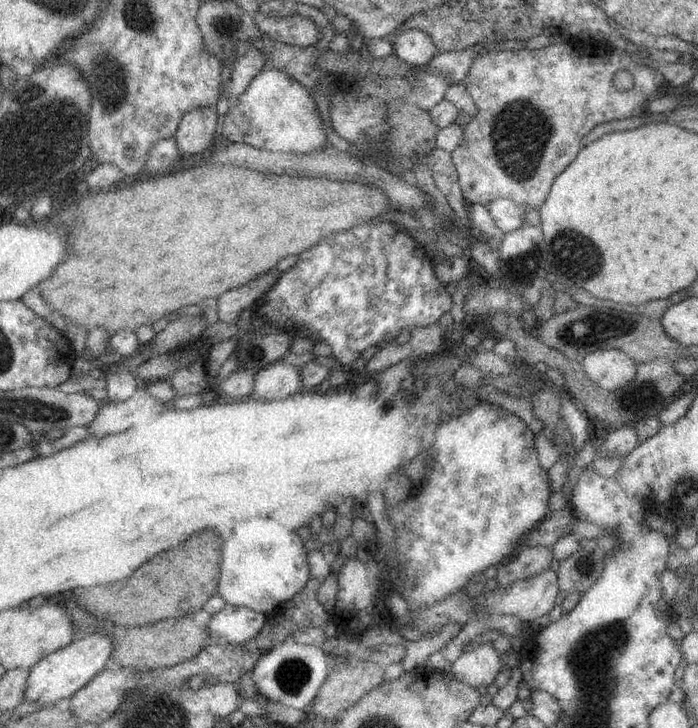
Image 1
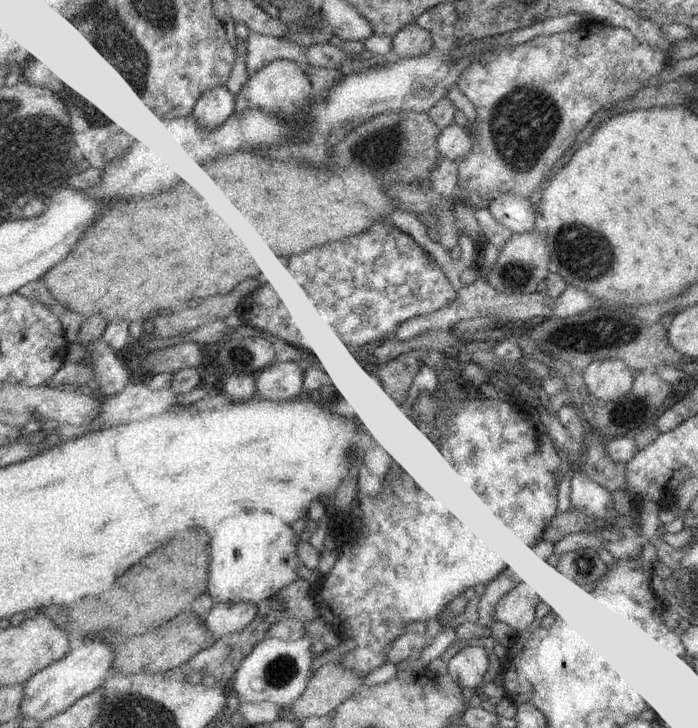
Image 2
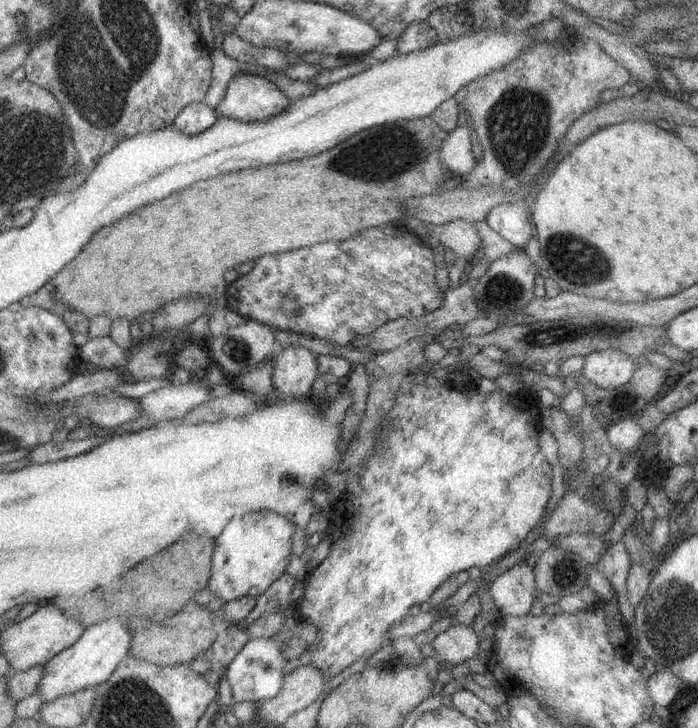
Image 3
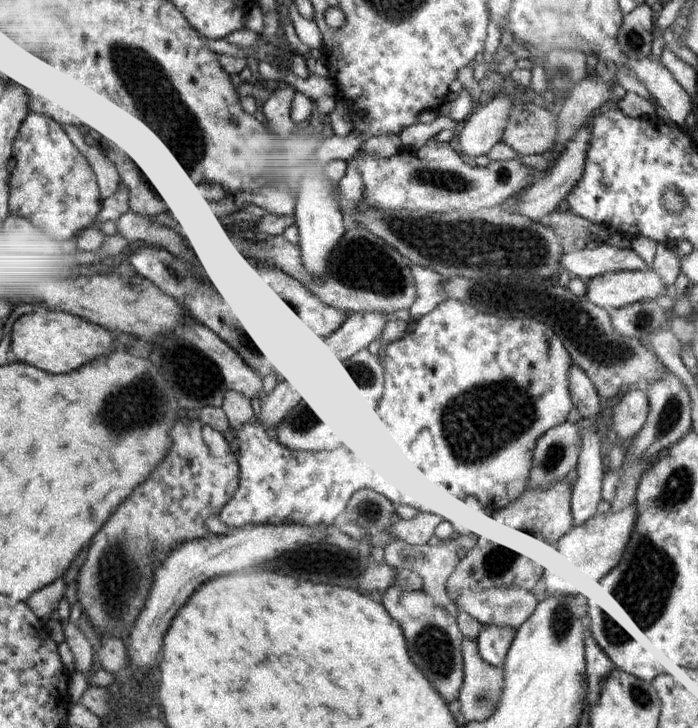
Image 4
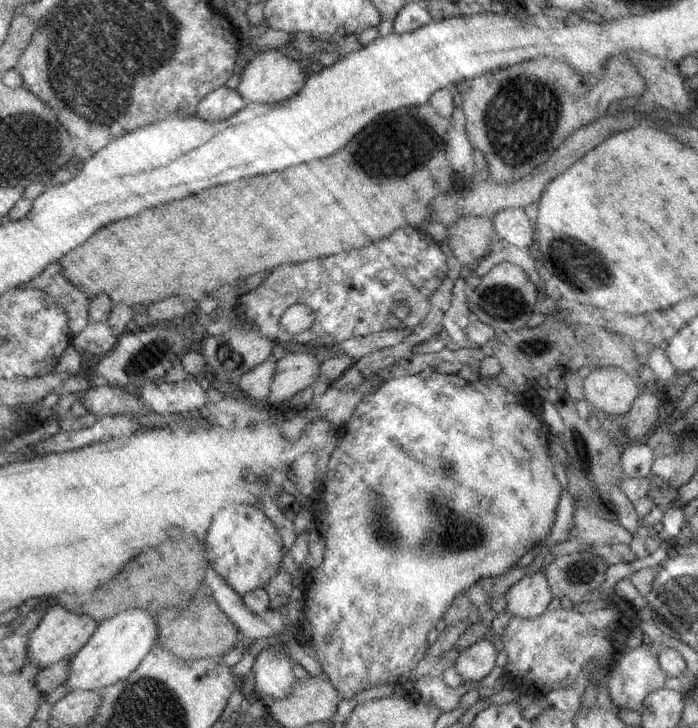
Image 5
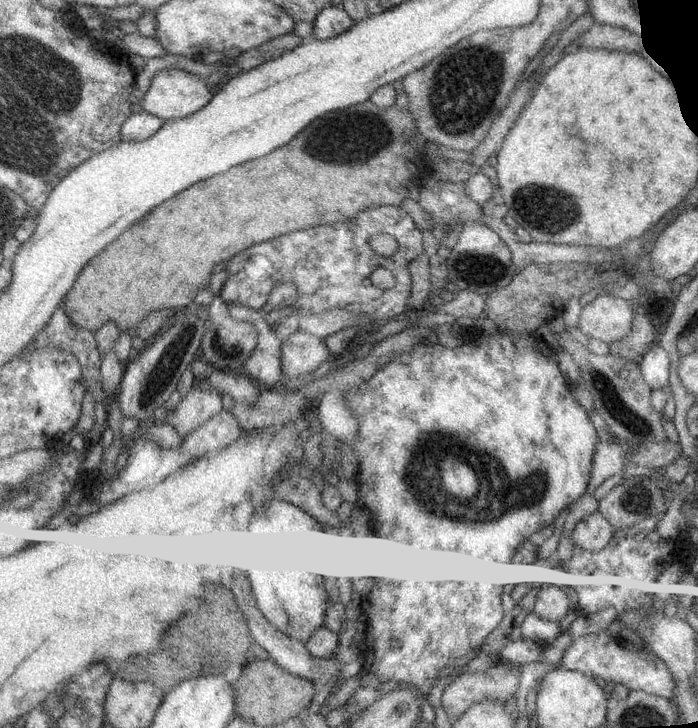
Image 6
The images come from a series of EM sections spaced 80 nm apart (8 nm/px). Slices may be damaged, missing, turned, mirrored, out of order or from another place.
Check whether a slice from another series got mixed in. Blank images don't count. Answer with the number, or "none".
4

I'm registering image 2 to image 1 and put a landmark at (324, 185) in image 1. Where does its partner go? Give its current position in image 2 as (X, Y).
(324, 184)

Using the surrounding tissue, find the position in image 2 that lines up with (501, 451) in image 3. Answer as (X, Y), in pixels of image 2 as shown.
(508, 461)

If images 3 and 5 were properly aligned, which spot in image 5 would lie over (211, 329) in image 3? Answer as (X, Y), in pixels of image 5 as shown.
(213, 334)

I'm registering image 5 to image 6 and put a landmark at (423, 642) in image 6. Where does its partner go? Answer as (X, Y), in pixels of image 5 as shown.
(349, 648)

